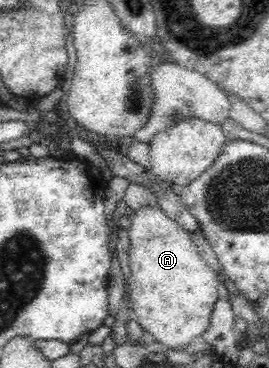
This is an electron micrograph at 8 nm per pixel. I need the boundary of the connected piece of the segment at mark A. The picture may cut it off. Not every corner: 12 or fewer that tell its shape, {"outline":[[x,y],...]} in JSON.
{"outline":[[157,205],[128,229],[133,317],[188,351],[219,280]]}

